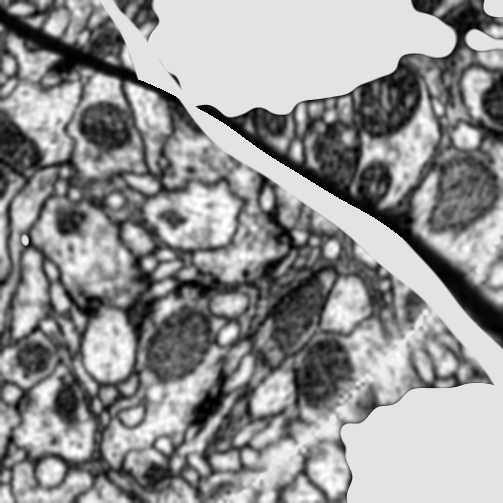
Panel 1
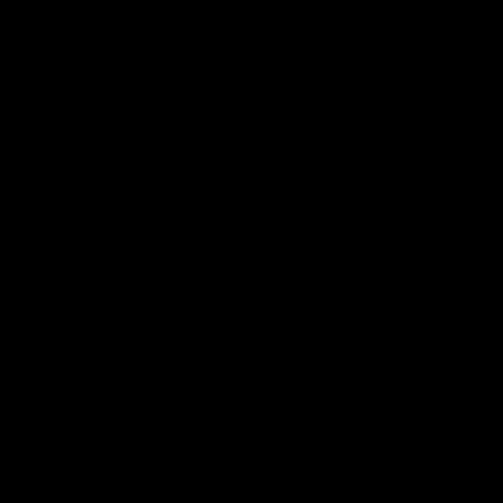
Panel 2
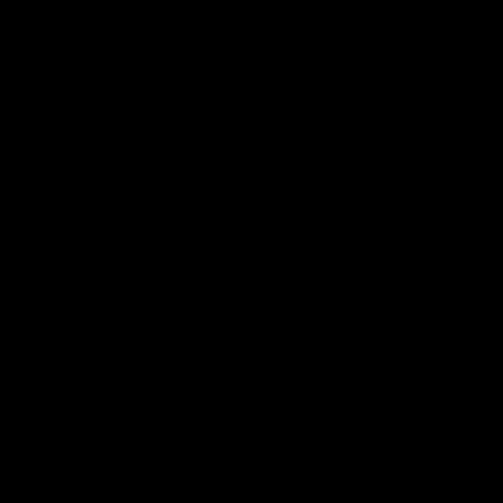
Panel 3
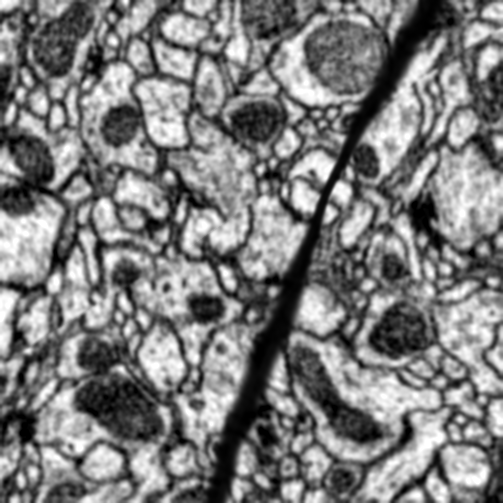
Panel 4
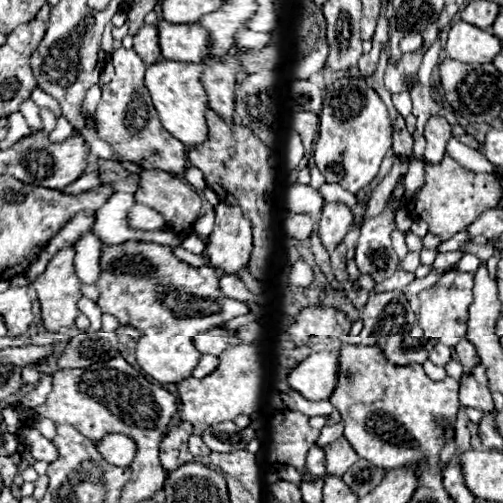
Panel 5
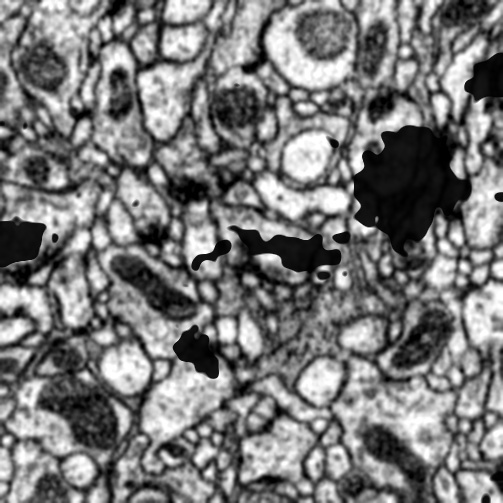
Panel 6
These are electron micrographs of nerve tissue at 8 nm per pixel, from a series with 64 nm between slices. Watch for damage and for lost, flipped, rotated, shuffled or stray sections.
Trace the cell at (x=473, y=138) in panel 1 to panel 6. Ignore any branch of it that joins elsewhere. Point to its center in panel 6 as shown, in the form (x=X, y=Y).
(x=478, y=122)

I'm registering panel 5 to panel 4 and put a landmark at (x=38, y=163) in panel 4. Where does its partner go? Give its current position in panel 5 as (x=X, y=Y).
(x=43, y=165)

